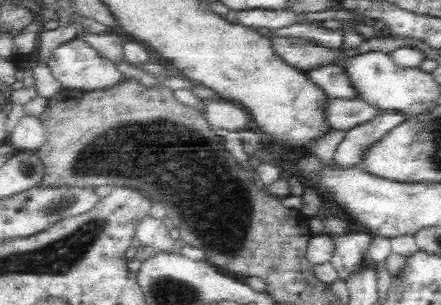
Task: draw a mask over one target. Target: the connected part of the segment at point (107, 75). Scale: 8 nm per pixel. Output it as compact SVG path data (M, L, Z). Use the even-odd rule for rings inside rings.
M75 39L55 48L47 66L64 89L108 88L124 78L112 61L98 55L84 41Z

